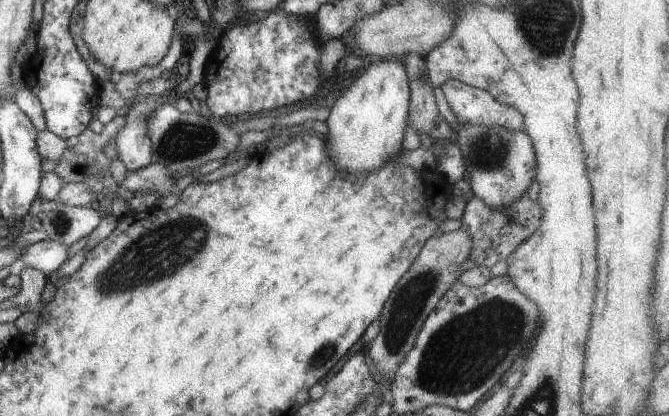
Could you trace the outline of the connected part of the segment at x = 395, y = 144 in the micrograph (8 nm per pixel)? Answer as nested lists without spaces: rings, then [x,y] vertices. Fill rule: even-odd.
[[[373,59],[367,62],[364,72],[352,82],[347,93],[338,98],[330,105],[330,115],[325,120],[328,127],[328,134],[324,137],[328,148],[328,156],[336,166],[342,168],[342,172],[350,174],[364,174],[378,170],[386,160],[392,160],[394,156],[402,153],[402,142],[404,132],[408,126],[409,110],[409,80],[406,74],[404,60],[399,59]]]

